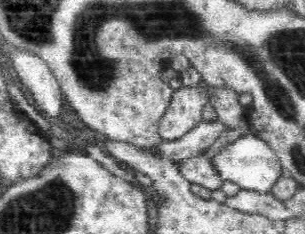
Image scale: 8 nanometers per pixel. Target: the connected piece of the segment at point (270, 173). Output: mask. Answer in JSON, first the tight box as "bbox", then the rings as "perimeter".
{"bbox":[209,132,282,193],"perimeter":[[[254,132],[236,138],[234,142],[224,145],[209,158],[212,169],[216,171],[216,175],[219,175],[220,179],[233,181],[243,189],[259,193],[272,193],[273,185],[282,176],[282,165],[277,154]]]}

